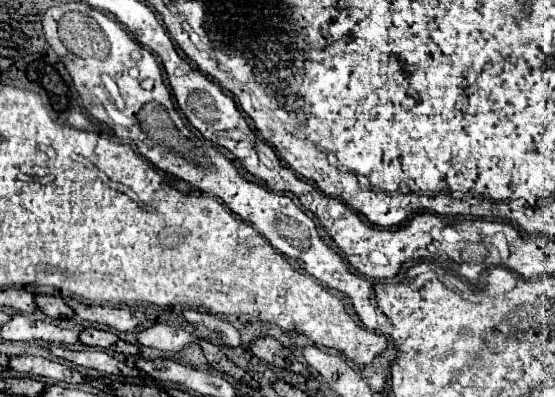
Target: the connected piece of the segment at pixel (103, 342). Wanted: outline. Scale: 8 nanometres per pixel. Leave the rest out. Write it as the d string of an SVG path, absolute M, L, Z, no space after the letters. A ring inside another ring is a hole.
M87 327L81 331L81 343L89 345L89 347L99 347L99 349L115 349L119 337L109 333L109 331L101 331L101 329L93 329Z

